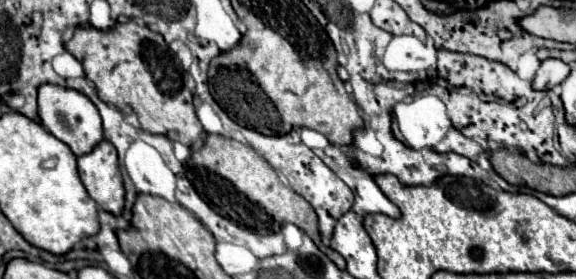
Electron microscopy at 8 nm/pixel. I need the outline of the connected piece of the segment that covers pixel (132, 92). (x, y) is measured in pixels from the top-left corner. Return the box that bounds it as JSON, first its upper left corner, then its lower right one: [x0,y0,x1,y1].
[64,19,202,145]

